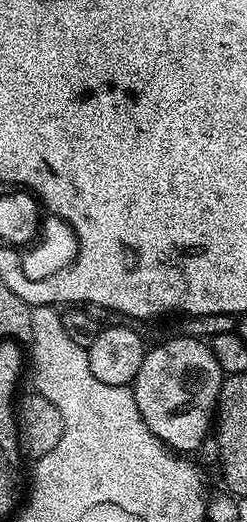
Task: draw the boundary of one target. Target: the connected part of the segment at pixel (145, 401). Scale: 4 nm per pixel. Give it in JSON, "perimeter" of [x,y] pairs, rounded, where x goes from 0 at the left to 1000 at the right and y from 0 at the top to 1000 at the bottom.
{"perimeter":[[[709,642],[591,674],[530,743],[603,824],[688,862],[765,872],[826,849],[842,830],[850,835],[899,728],[887,695],[870,695],[862,670],[826,651]]]}

